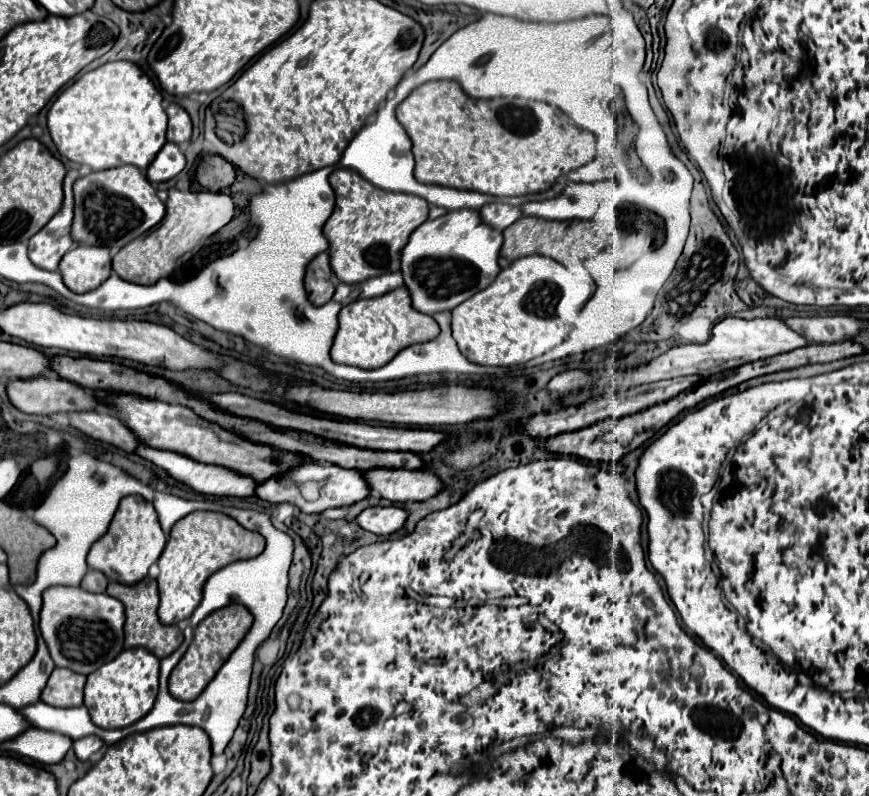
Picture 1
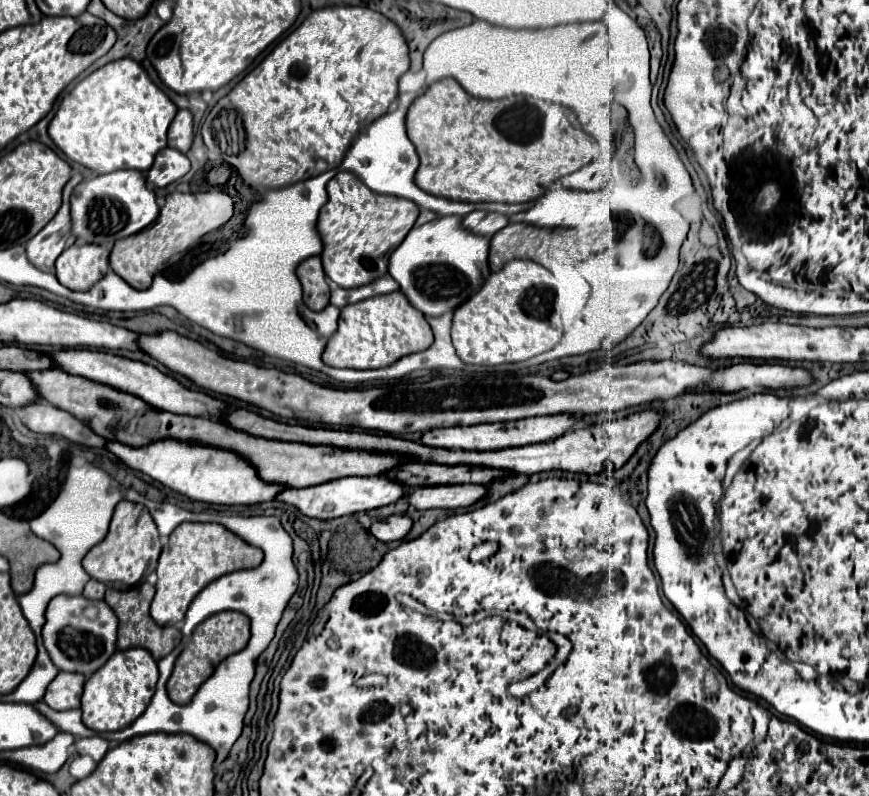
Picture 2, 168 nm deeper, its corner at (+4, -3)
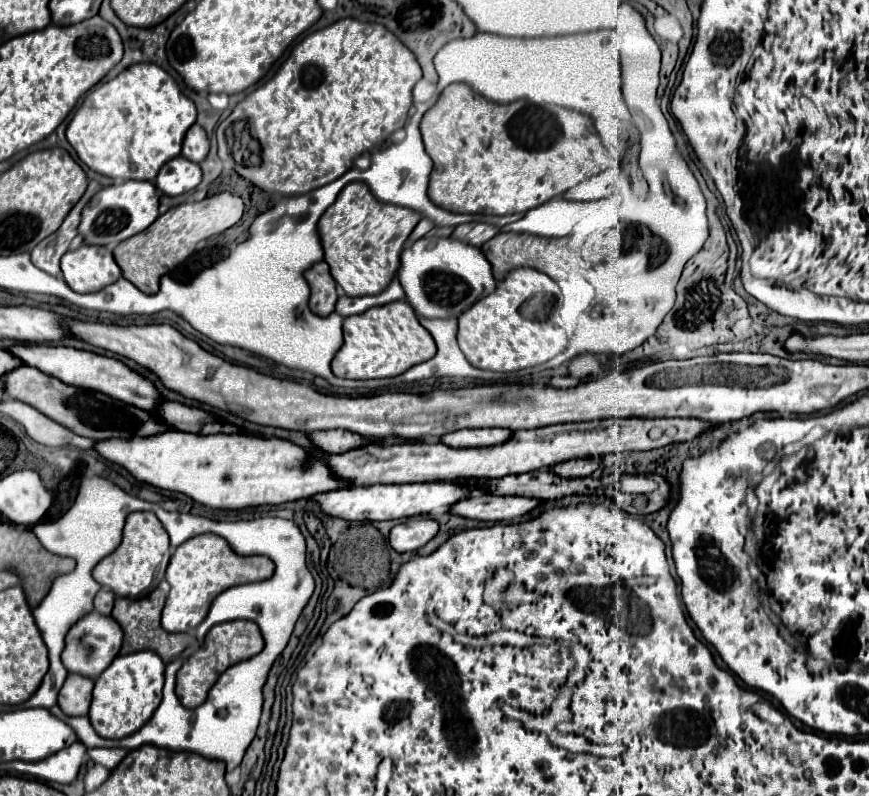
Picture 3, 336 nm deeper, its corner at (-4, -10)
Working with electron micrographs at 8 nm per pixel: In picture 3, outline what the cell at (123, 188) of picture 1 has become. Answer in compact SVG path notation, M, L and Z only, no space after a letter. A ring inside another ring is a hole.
M127 180L123 184L113 184L101 188L83 208L79 234L85 244L107 246L115 250L123 240L147 230L159 218L159 194L157 188L147 180Z

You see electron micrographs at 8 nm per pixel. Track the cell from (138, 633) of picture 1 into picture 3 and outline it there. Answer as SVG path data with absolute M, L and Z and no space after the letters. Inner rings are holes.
M159 588L151 590L147 596L141 598L117 598L115 600L115 608L111 612L111 616L119 622L119 626L125 632L125 640L123 640L123 648L121 654L131 654L131 652L139 652L139 650L155 650L163 662L171 662L173 658L177 658L189 644L189 636L187 634L169 634L161 628L161 610L165 606L167 594L161 592Z

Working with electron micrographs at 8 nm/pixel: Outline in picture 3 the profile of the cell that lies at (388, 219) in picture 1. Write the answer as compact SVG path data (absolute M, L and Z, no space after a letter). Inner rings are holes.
M351 182L339 192L337 200L319 218L319 234L321 234L321 242L323 242L323 248L325 248L325 262L331 268L331 276L345 290L347 296L377 294L377 292L381 292L389 286L389 282L397 274L399 254L403 250L403 244L405 244L405 240L409 238L409 234L413 232L413 228L417 226L419 220L421 220L421 216L411 208L379 202L369 192L365 182Z

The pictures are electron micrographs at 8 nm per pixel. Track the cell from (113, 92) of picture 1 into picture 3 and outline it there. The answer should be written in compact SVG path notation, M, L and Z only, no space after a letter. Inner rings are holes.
M133 64L117 74L113 80L95 86L85 96L83 104L71 118L65 136L77 152L79 160L87 164L93 172L121 180L155 180L159 168L167 160L179 156L183 136L195 122L195 116L195 104L181 94L177 82L165 70L155 64Z

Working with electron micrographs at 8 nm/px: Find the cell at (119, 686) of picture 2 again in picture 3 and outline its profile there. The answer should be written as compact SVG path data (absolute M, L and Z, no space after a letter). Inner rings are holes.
M143 650L129 656L117 656L95 682L93 702L89 708L89 720L95 732L101 738L125 738L137 732L161 704L163 672L163 660L151 650Z

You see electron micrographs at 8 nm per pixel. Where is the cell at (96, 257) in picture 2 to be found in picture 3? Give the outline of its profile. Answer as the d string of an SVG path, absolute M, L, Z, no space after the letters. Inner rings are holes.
M81 246L61 258L65 282L75 292L97 292L121 278L113 254L105 246Z

